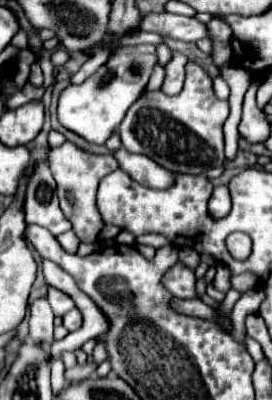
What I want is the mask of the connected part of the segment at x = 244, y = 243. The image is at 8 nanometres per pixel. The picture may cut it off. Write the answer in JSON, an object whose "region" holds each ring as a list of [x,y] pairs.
{"region":[[[234,232],[226,238],[226,246],[233,257],[240,257],[241,260],[245,260],[251,253],[252,241],[248,235]]]}

